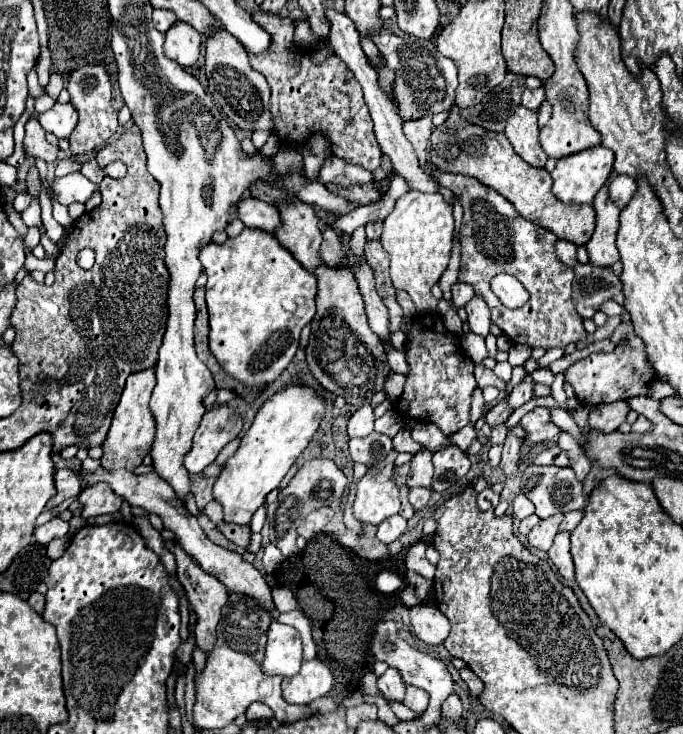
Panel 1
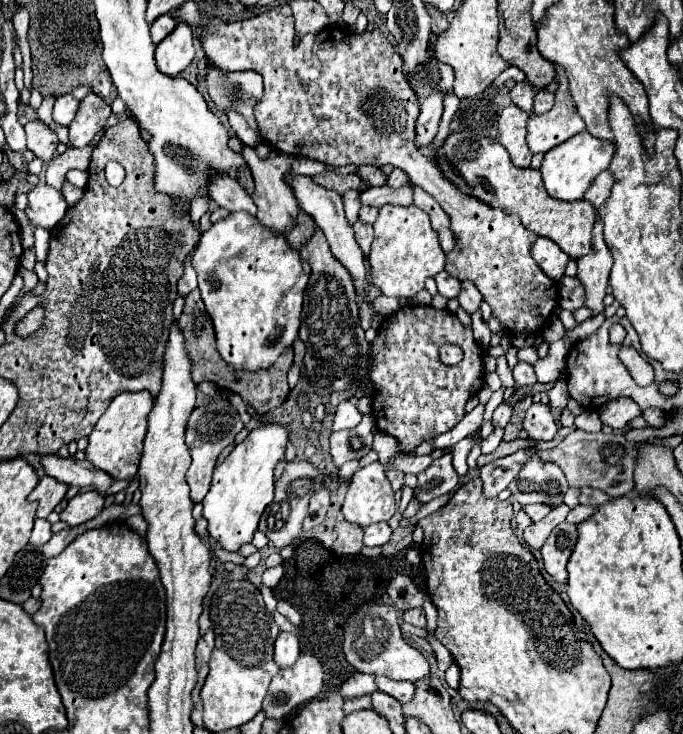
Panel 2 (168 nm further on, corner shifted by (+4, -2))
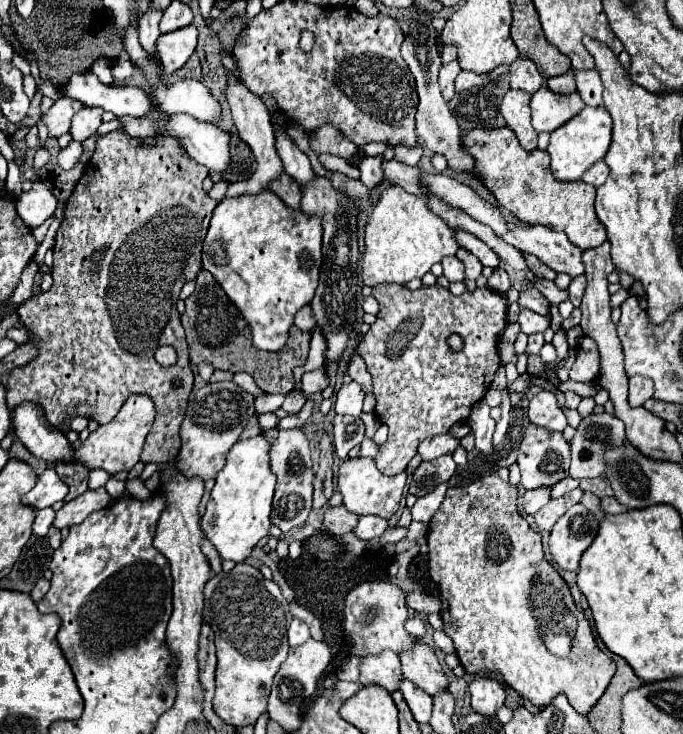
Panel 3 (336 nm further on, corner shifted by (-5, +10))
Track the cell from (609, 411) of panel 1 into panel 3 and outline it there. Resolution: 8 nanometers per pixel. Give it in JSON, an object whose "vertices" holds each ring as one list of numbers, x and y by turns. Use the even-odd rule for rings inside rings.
{"vertices":[[633,376,629,378,629,404,633,408,643,406,653,396,653,382,645,376]]}

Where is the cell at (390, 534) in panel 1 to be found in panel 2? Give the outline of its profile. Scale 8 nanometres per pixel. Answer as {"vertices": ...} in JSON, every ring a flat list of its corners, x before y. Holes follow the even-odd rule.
{"vertices":[[380,522,380,524,374,524,374,526,366,526,364,528,364,546,384,546,388,540,390,540,390,526,386,522]]}

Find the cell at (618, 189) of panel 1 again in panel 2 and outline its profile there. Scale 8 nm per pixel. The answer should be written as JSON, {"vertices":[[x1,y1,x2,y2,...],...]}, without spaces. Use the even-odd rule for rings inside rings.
{"vertices":[[604,170,600,176,596,176,596,180,590,184,590,188,584,194,584,200,588,200,594,208,600,208,600,204,604,204,604,200,608,198,608,192,612,188,612,174,608,170]]}

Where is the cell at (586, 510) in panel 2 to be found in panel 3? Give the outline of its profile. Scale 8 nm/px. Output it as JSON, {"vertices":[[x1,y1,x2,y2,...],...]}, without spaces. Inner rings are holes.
{"vertices":[[609,496,609,498,605,498,605,500,601,500,601,510,605,512,605,514,623,514,623,512,627,512,627,508,623,506,623,504,619,504,613,496]]}

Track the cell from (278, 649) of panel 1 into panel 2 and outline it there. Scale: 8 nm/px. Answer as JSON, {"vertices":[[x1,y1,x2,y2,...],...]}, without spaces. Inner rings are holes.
{"vertices":[[280,632,274,644,274,658,280,668,288,668,300,656,300,640,294,632]]}

